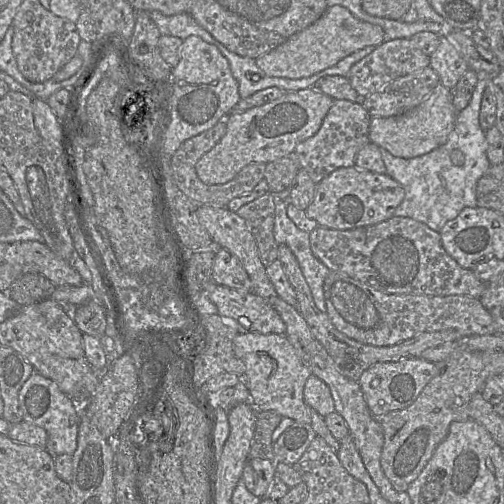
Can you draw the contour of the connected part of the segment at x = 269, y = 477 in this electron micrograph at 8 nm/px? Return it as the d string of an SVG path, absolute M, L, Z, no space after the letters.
M267 459L249 460L242 472L242 480L246 488L255 496L266 498L276 471L276 464Z

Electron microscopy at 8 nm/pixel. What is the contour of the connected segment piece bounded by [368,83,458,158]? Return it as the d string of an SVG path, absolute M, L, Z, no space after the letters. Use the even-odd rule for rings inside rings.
M439 83L415 108L397 116L372 117L369 124L369 141L396 157L417 157L446 142L455 127L457 113L451 101L450 89Z

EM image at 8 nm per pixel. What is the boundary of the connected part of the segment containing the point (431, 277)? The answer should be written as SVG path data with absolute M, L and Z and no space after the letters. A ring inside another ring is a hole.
M409 217L391 218L370 226L337 230L318 226L310 233L313 255L330 271L344 273L387 294L417 294L430 296L468 295L480 297L486 288L474 270L460 266L443 248L440 233Z

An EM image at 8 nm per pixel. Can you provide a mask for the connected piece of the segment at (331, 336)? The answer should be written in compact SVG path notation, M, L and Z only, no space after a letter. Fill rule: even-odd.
M278 245L278 259L282 263L286 276L296 293L298 300L298 311L307 322L314 337L323 345L323 347L333 359L337 370L350 380L358 382L361 374L376 363L396 362L406 358L421 357L421 354L426 349L437 347L446 342L461 342L464 340L456 331L443 330L435 332L424 332L393 346L372 346L369 344L360 343L340 332L334 326L328 314L326 312L320 311L316 307L311 290L305 280L299 263L287 245Z

